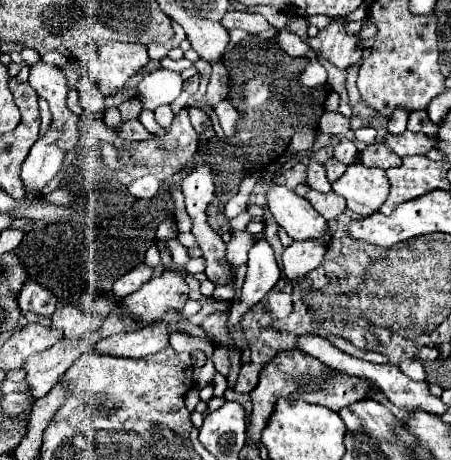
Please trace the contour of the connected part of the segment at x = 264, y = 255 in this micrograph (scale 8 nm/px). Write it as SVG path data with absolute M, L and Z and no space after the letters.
M257 240L255 246L249 250L249 262L247 262L247 278L241 292L241 302L231 306L229 314L229 328L237 324L243 314L257 302L265 298L265 294L277 284L279 280L279 266L275 262L273 248L267 240Z

